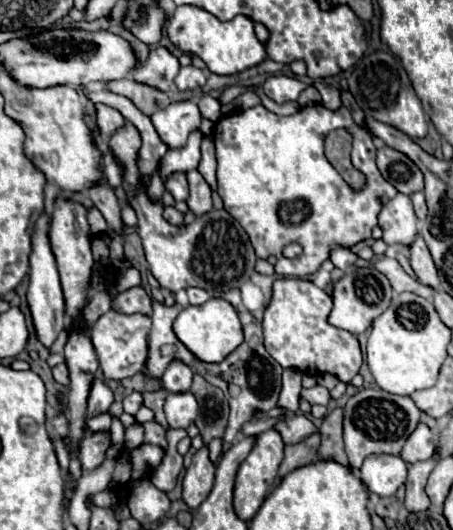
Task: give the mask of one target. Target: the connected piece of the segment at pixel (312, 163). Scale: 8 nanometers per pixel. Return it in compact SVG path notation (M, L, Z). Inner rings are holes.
M256 105L238 115L222 117L216 123L212 137L214 137L216 161L218 161L218 169L216 169L218 195L224 201L224 209L244 227L258 259L268 259L270 255L274 255L278 259L276 273L284 277L290 277L290 275L304 277L304 275L316 273L320 265L326 259L330 259L330 253L334 249L338 247L346 249L362 239L368 239L372 235L372 229L378 223L378 213L382 211L384 203L394 199L398 193L380 175L376 167L376 147L372 137L364 129L358 129L354 125L352 113L344 105L336 111L326 109L324 105L308 105L288 117L280 117L268 111L264 105ZM340 127L350 129L350 133L354 135L352 165L368 177L368 185L364 187L364 191L358 191L358 193L346 185L346 181L340 177L340 173L330 165L330 161L324 155L324 135ZM292 241L304 247L304 253L296 259L288 259L282 255L282 249Z

